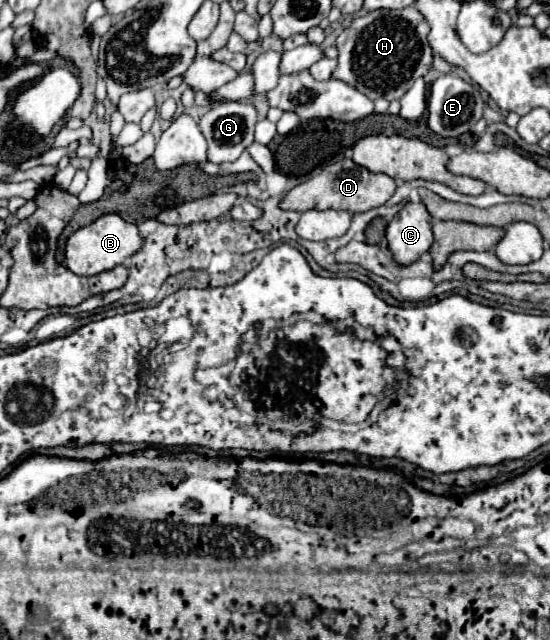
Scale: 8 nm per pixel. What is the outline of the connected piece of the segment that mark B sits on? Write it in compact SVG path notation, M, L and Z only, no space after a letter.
M115 213L103 215L97 221L89 223L87 227L75 231L69 241L67 241L67 249L65 249L65 257L67 257L67 267L75 273L75 275L99 275L103 271L109 271L117 265L121 265L127 257L131 257L133 253L137 253L143 247L143 237L139 235L137 225L127 223L125 219L121 219Z

